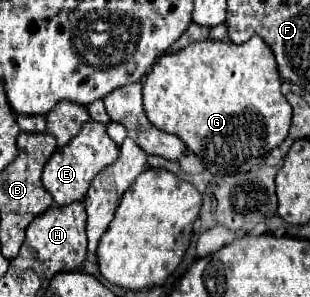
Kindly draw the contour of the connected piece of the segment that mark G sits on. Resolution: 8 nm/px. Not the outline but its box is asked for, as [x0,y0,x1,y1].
[144,36,292,174]

